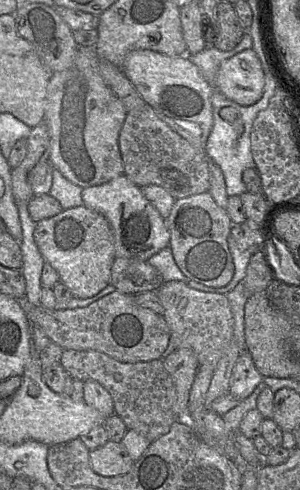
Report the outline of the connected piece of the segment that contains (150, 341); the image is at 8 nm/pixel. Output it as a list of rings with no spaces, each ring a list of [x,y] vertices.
[[[117,290],[92,304],[75,309],[46,309],[41,305],[28,305],[20,300],[21,307],[31,325],[37,325],[50,339],[64,350],[93,350],[124,363],[149,362],[166,355],[170,330],[163,316],[139,306],[134,295]]]

